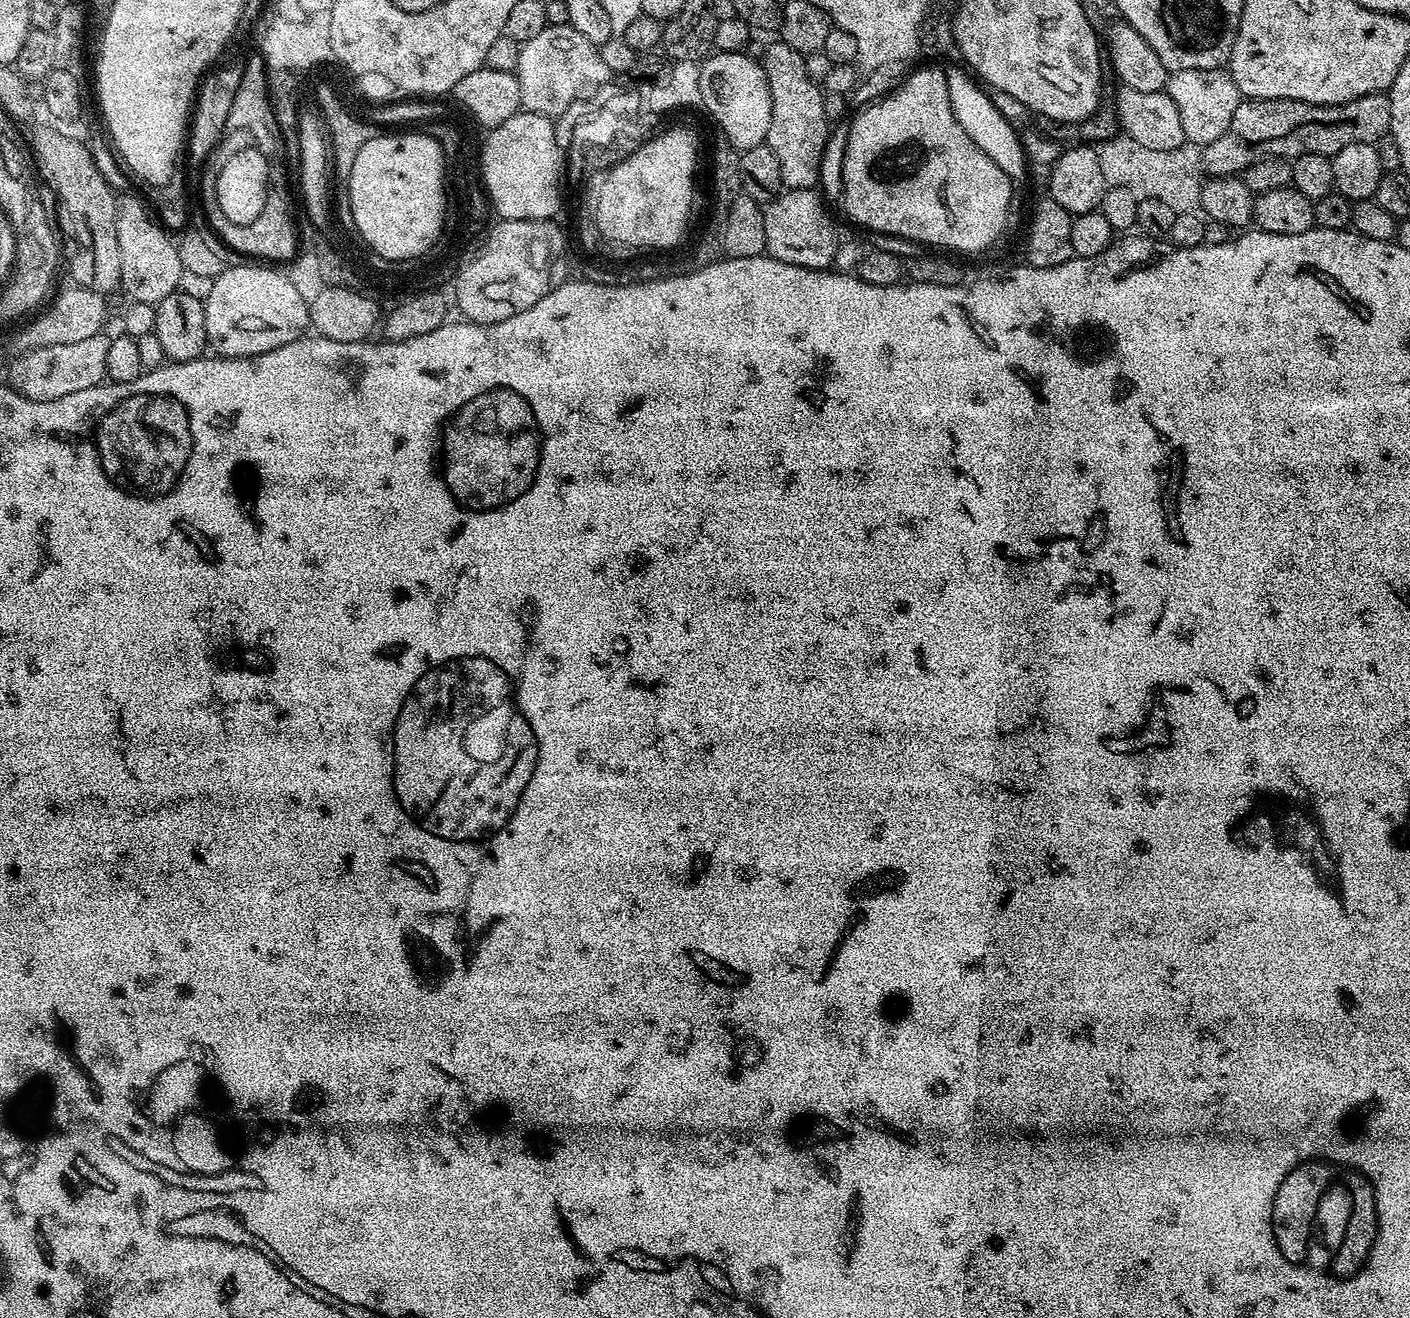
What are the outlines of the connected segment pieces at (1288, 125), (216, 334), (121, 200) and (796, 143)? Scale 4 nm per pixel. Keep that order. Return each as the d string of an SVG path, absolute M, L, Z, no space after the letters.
M1375 92L1345 104L1307 104L1301 100L1241 99L1226 134L1203 145L1205 170L1209 177L1243 174L1254 162L1267 156L1336 156L1338 150L1354 142L1375 144L1389 135L1390 101L1383 92Z
M248 262L240 263L228 268L212 281L212 289L208 299L204 301L209 345L222 356L257 356L274 350L278 346L286 346L290 342L299 340L305 335L310 324L309 301L304 300L303 295L295 289L284 272L282 274L272 269L275 267L253 266Z
M121 195L117 199L116 225L118 226L121 291L125 291L128 294L127 297L133 302L159 304L162 298L166 298L170 293L178 290L178 278L181 277L183 272L175 241L168 238L169 233L153 216L151 209L132 196Z
M783 42L770 45L762 55L772 103L766 142L778 157L785 189L815 189L820 180L820 167L824 164L824 151L828 148L830 121L824 109L825 93L821 85L806 74L804 58L804 54Z

